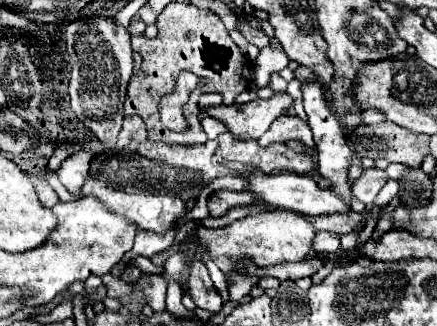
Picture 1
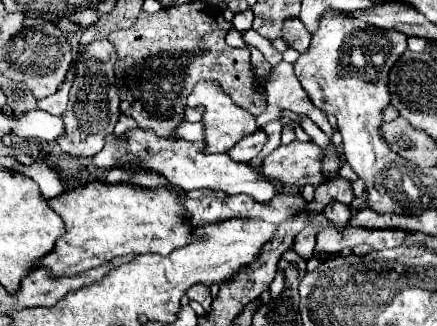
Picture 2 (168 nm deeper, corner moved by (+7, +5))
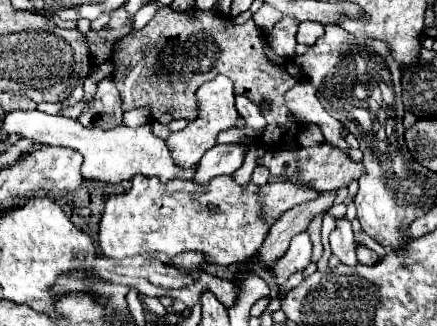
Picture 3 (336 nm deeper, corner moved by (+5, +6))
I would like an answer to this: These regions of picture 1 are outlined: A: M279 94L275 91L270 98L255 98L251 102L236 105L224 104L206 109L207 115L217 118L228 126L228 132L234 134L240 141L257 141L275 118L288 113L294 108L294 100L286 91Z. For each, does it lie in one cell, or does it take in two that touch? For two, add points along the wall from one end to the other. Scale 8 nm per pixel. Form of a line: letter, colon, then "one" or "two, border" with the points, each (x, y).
A: one

